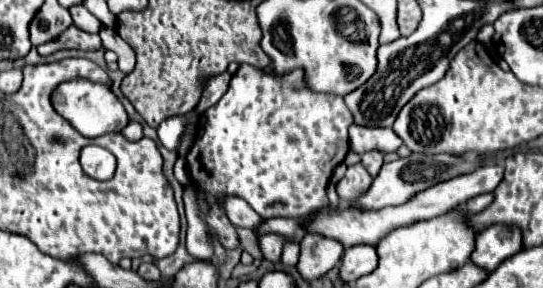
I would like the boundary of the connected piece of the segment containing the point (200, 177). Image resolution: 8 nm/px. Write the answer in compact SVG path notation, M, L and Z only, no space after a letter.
M242 64L232 76L228 92L214 106L200 114L196 140L186 154L192 180L206 192L208 202L212 204L212 210L206 214L206 222L218 232L220 242L226 248L238 246L232 224L220 208L220 200L226 194L244 198L260 216L306 216L322 206L330 206L330 200L326 198L326 186L334 164L340 164L348 154L350 124L352 114L342 96L308 90L302 82L302 70L294 70L278 78L254 66Z

